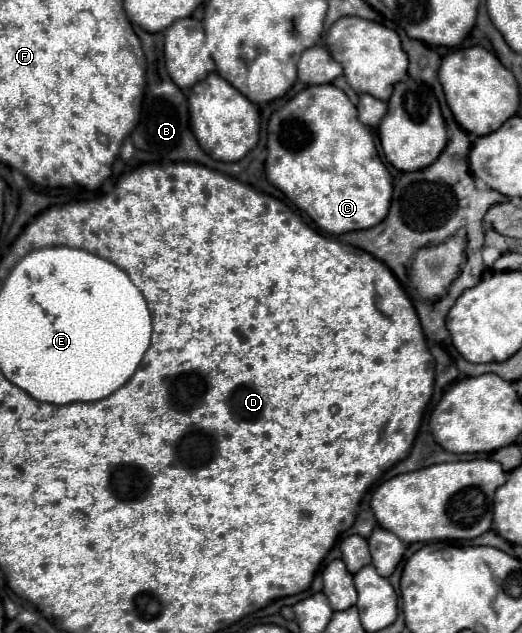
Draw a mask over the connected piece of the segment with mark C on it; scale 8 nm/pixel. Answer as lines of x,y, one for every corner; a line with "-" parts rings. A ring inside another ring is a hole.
314,85
294,95
284,107
270,115
266,147
268,181
280,189
298,209
308,213
320,229
334,235
370,229
388,215
392,199
392,177
376,151
368,127
358,121
358,111
346,93
342,93
342,89
334,85

